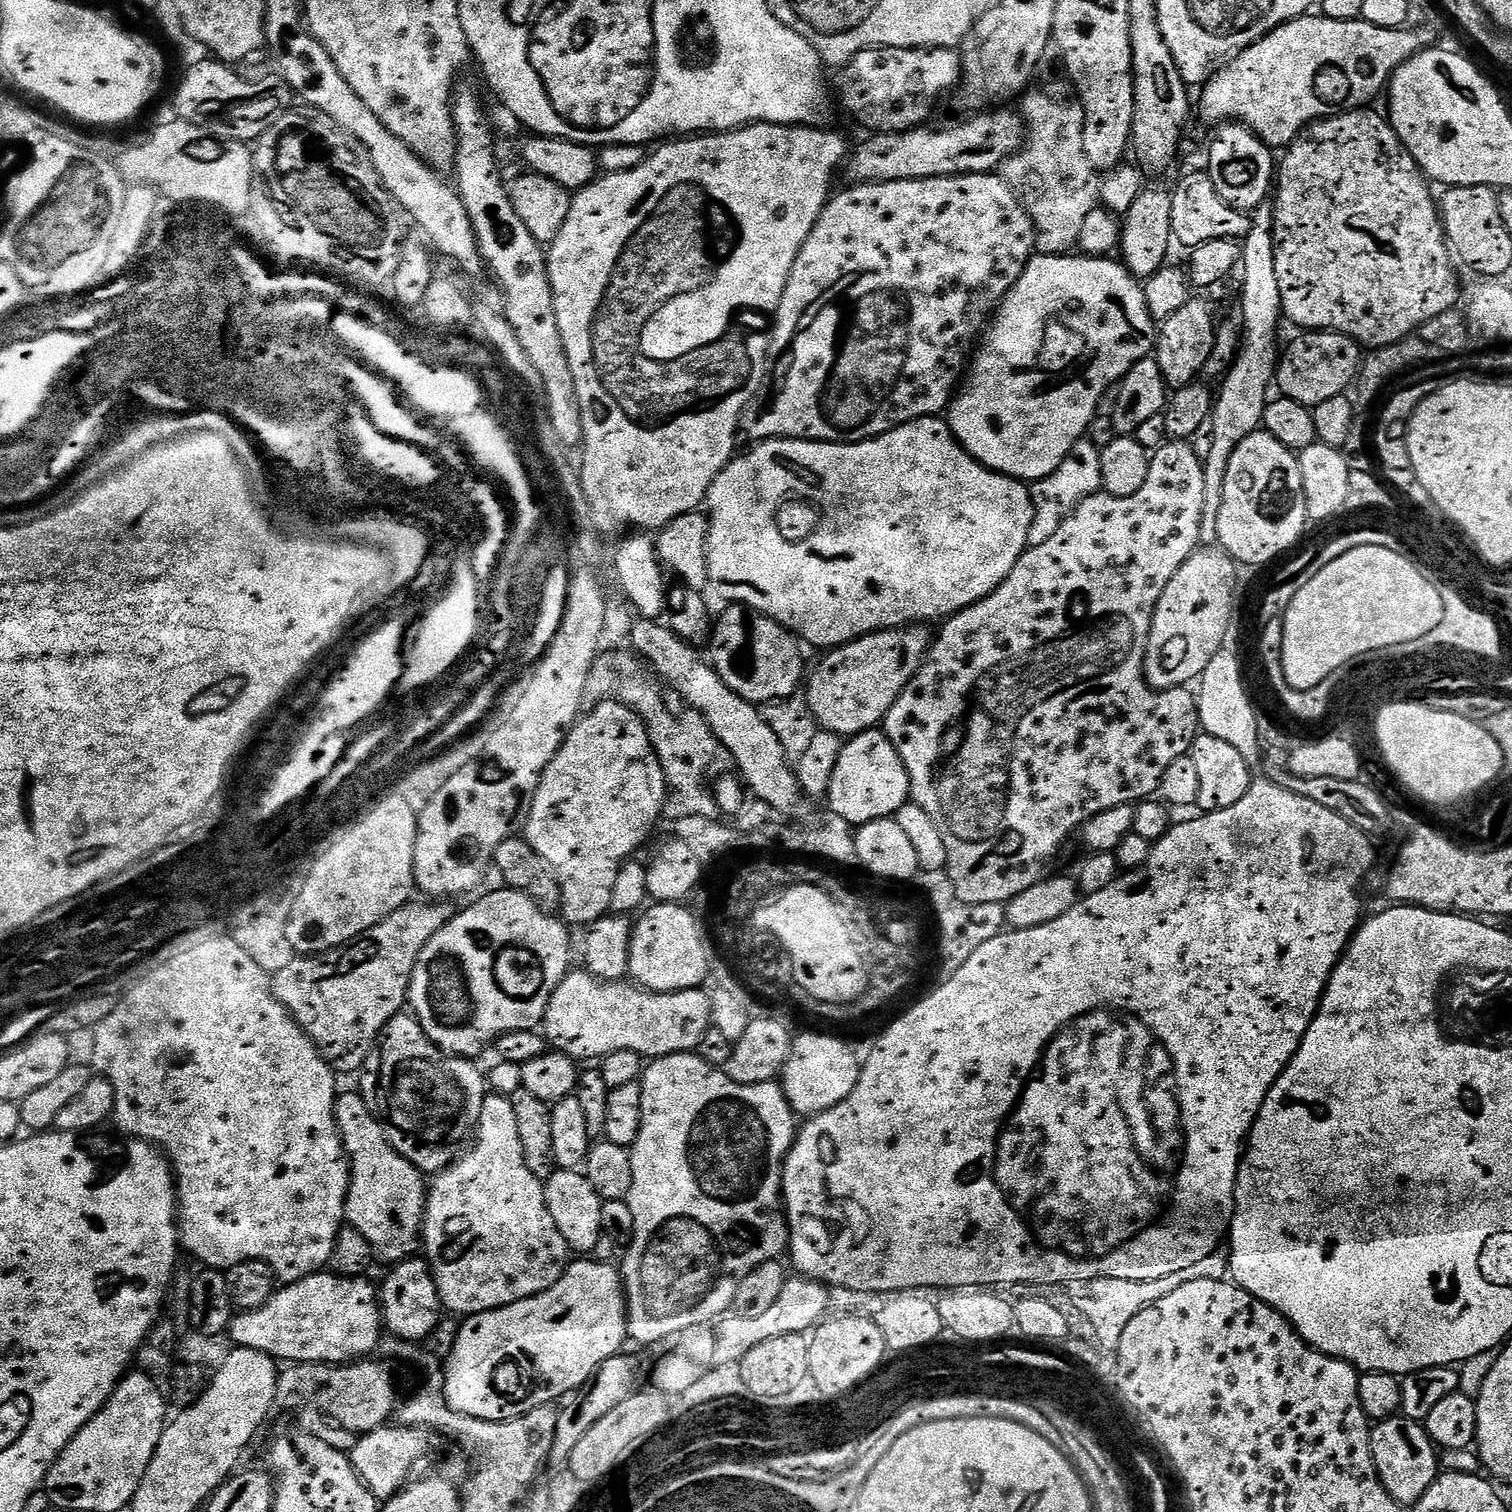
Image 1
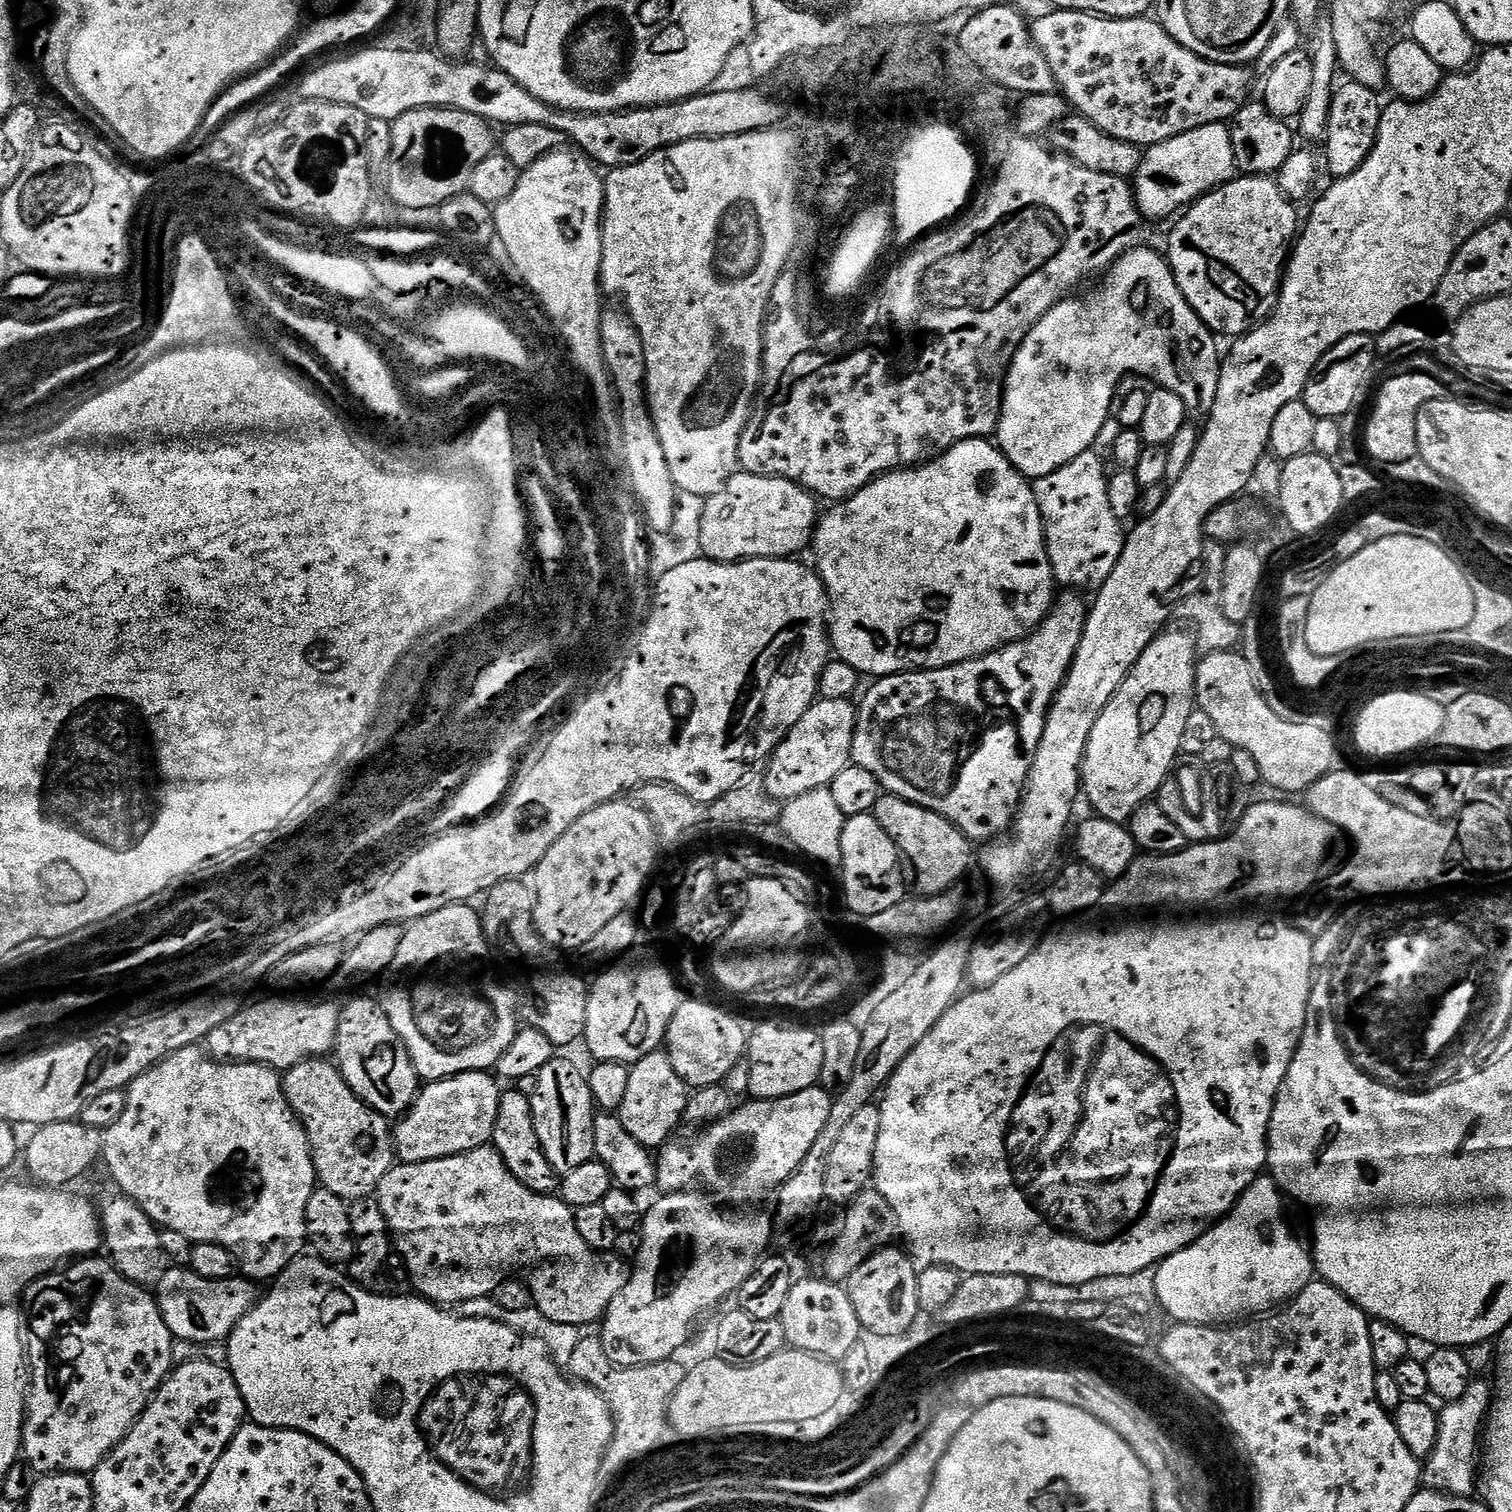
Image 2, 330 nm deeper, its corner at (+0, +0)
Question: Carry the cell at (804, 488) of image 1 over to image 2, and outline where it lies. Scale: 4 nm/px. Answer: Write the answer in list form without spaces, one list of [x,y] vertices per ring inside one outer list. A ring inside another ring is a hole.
[[[981,438],[979,440],[963,440],[953,446],[948,452],[944,452],[937,456],[935,460],[929,460],[926,464],[918,464],[914,468],[901,468],[894,472],[886,472],[883,476],[878,476],[865,486],[862,490],[858,490],[850,499],[837,503],[828,513],[819,517],[816,531],[810,545],[811,551],[816,551],[816,561],[814,567],[820,574],[821,580],[824,581],[824,589],[828,591],[828,634],[830,637],[830,648],[839,659],[847,662],[850,666],[854,666],[854,670],[860,673],[864,678],[879,678],[881,676],[893,676],[899,672],[921,672],[922,670],[934,670],[935,668],[945,668],[946,666],[954,666],[961,664],[967,660],[973,660],[979,656],[985,656],[991,652],[999,652],[1006,645],[1014,643],[1015,640],[1022,640],[1025,636],[1036,631],[1036,627],[1047,618],[1048,613],[1052,611],[1052,605],[1058,595],[1058,585],[1052,567],[1050,566],[1050,558],[1048,557],[1048,547],[1044,541],[1044,519],[1038,510],[1038,502],[1036,495],[1032,489],[1030,480],[1022,475],[1011,464],[1011,462],[1003,455],[1000,449],[991,439]]]

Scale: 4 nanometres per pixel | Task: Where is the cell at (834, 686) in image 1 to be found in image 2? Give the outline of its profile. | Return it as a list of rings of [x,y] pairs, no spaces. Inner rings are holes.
[[[820,698],[796,717],[796,725],[771,752],[768,773],[762,776],[764,788],[781,802],[789,802],[812,790],[827,788],[852,764],[852,743],[856,729],[857,705],[851,699]]]

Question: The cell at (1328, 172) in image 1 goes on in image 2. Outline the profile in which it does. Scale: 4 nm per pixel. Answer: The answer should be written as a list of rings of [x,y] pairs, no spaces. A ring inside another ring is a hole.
[[[1344,82],[1335,89],[1329,110],[1326,143],[1328,142],[1328,168],[1333,177],[1349,176],[1362,166],[1362,162],[1372,153],[1376,145],[1376,135],[1380,129],[1382,103],[1377,89],[1367,88],[1361,84]]]

